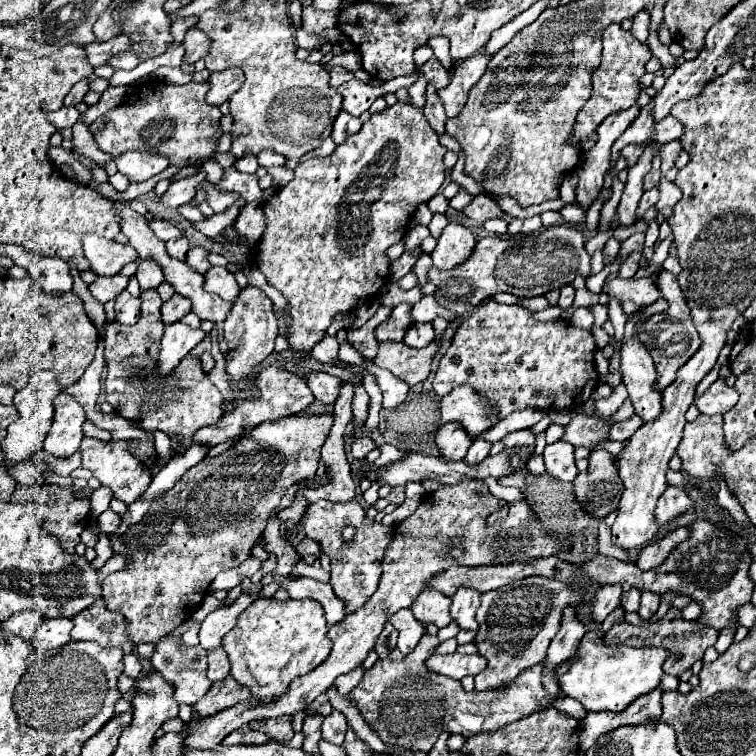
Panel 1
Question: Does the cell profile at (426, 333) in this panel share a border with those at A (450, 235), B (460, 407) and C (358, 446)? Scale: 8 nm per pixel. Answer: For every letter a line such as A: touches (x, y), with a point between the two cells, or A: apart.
A: apart
B: apart
C: apart

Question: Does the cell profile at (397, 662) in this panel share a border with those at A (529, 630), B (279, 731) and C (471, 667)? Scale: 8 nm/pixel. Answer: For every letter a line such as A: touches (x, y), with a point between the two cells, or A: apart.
A: touches (511, 680)
B: apart
C: touches (438, 673)

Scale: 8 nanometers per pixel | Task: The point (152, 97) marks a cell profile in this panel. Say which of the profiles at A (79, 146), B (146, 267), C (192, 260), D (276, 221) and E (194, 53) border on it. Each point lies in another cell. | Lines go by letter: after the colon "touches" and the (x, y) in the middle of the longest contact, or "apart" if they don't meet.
A: touches (99, 148)
B: apart
C: apart
D: apart
E: apart

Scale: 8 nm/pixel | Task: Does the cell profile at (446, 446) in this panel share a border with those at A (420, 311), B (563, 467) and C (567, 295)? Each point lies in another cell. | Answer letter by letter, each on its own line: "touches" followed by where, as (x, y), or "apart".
A: apart
B: apart
C: apart

